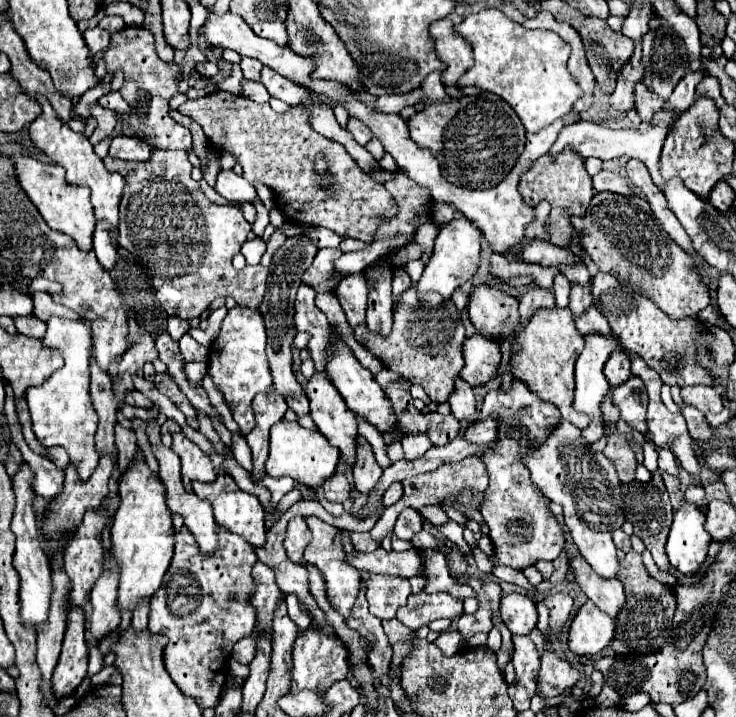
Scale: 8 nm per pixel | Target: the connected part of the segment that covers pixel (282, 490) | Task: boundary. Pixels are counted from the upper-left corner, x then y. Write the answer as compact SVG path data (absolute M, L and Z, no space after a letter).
M262 476L262 480L260 480L271 493L271 504L272 508L275 508L278 502L280 502L280 498L286 494L286 492L290 492L294 486L296 486L296 482L292 482L292 478L272 478L272 476Z

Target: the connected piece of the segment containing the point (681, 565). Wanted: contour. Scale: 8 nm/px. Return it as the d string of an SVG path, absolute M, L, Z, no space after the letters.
M686 502L674 512L674 522L666 542L670 564L684 576L694 576L708 556L708 532L704 530L704 514L694 504Z

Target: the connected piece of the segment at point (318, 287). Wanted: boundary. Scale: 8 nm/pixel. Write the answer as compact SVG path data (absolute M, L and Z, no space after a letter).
M320 248L312 266L304 272L302 282L316 292L334 292L342 280L342 276L334 268L334 260L340 256L340 248Z

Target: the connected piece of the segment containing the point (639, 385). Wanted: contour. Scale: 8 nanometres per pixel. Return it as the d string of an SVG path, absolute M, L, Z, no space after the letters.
M632 376L628 382L616 386L612 390L612 398L616 408L620 410L620 416L640 434L646 436L646 408L648 408L648 394L644 390L644 382L636 376Z

